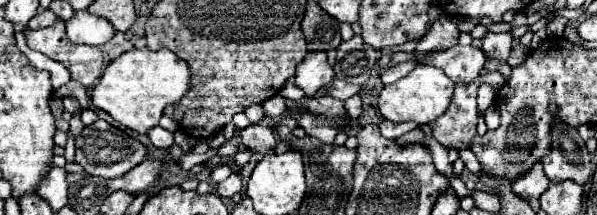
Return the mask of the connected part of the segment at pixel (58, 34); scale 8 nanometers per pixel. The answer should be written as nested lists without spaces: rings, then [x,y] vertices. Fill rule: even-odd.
[[[57,19],[55,25],[33,31],[25,31],[27,45],[45,53],[47,57],[63,63],[71,71],[71,79],[81,81],[85,87],[91,87],[99,81],[103,73],[103,53],[99,47],[75,45],[65,33],[65,23]]]

